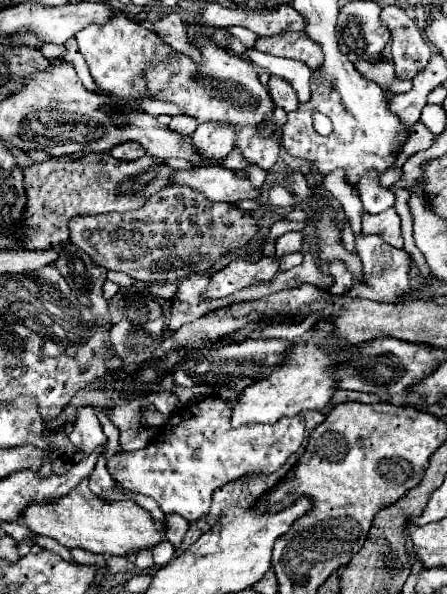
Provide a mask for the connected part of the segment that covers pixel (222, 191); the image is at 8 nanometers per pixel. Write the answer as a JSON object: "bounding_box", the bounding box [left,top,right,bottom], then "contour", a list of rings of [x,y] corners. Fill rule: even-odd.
{"bounding_box":[171,165,261,203],"contour":[[[221,165],[177,171],[171,183],[197,189],[213,203],[217,201],[235,203],[239,199],[255,199],[261,195],[261,191],[255,189],[247,177],[237,177],[233,171],[223,169]]]}

